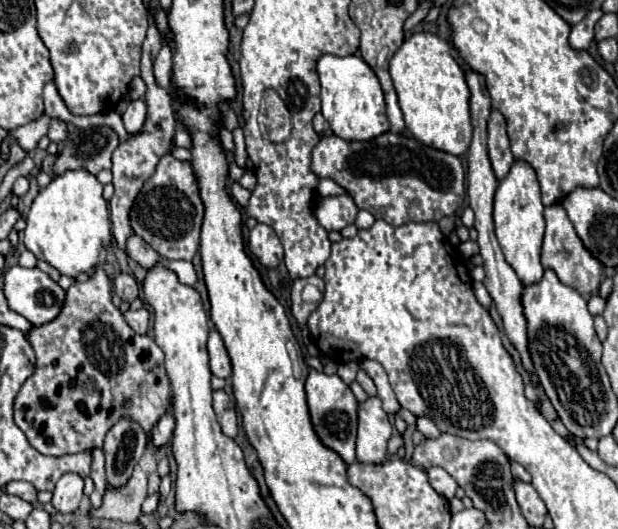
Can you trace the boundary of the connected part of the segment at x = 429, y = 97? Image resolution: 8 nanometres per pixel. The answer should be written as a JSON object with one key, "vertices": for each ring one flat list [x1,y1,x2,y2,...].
{"vertices":[[431,31,413,33,403,41,389,61,389,71,399,97,399,107,411,135,439,151,463,155,471,143,471,115,469,115,469,89,461,65,453,59,447,41]]}

